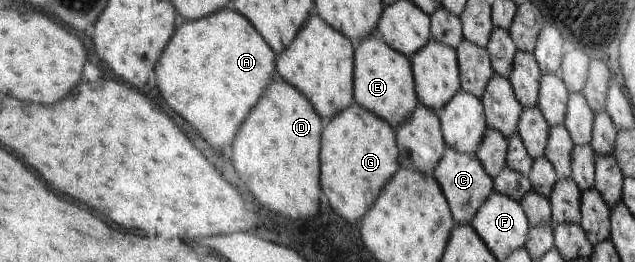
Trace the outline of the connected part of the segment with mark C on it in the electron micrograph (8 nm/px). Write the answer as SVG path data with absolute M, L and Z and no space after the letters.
M447 147L447 152L433 175L447 195L456 225L471 223L487 198L496 191L495 180L488 174L481 160L476 155L463 155L452 147Z

